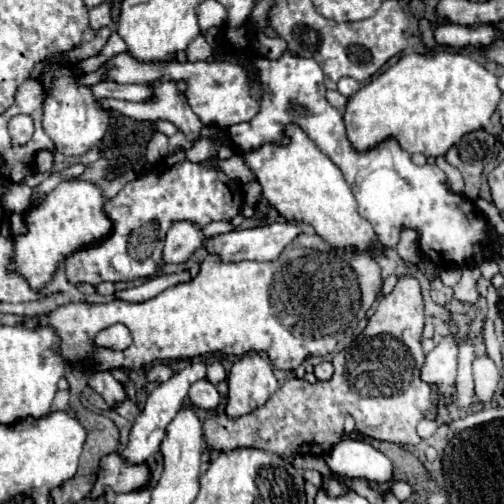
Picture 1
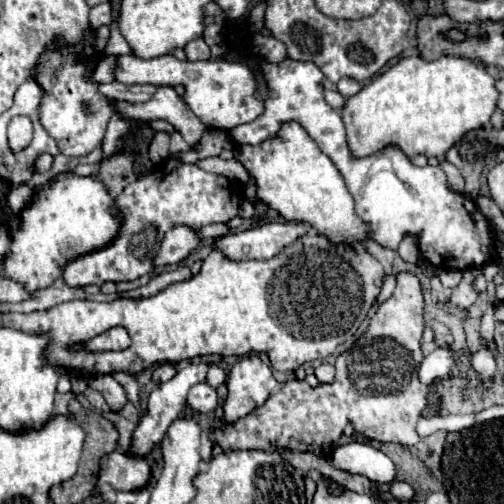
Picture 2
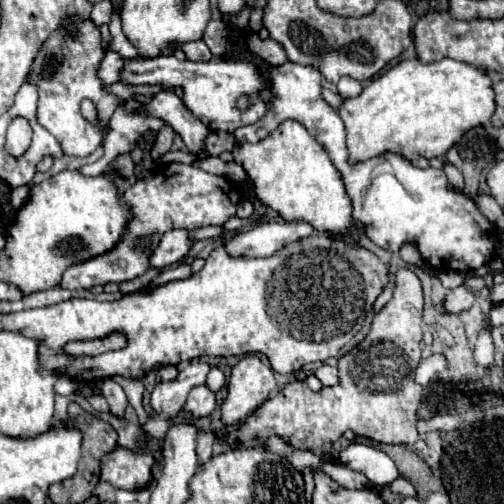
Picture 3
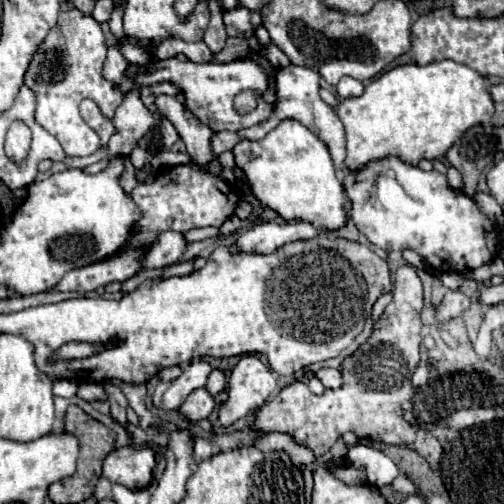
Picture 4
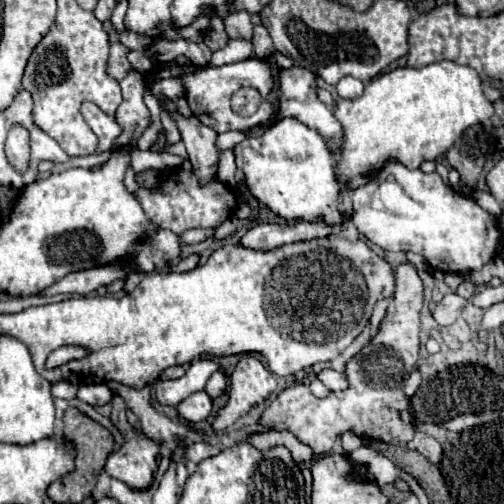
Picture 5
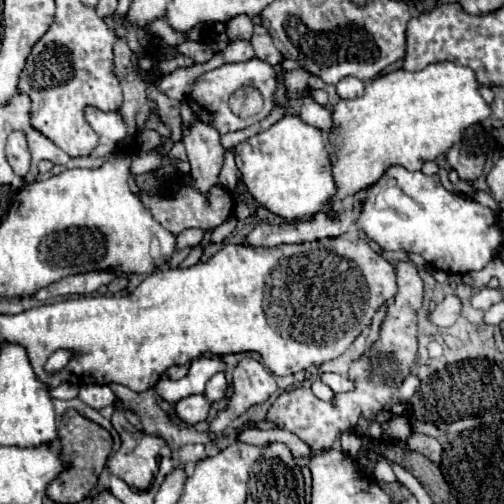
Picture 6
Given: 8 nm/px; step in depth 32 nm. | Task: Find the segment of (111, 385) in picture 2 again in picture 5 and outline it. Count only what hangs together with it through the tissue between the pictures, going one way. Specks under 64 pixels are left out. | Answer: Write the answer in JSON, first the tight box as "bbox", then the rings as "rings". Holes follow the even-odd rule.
{"bbox":[104,396,160,490],"rings":[[[114,396],[114,398],[112,398],[112,416],[110,416],[110,420],[112,420],[112,424],[122,432],[124,444],[122,444],[122,448],[120,448],[118,452],[112,452],[112,454],[108,456],[108,462],[106,462],[104,470],[106,470],[112,478],[118,478],[118,480],[122,480],[124,484],[128,484],[130,488],[136,488],[136,490],[148,488],[153,481],[154,472],[156,472],[156,468],[158,468],[156,456],[158,456],[158,452],[160,452],[160,442],[156,442],[156,440],[152,440],[152,438],[148,438],[148,436],[138,434],[138,432],[128,424],[128,420],[126,420],[126,406],[124,406],[124,400],[122,400],[120,396]]]}

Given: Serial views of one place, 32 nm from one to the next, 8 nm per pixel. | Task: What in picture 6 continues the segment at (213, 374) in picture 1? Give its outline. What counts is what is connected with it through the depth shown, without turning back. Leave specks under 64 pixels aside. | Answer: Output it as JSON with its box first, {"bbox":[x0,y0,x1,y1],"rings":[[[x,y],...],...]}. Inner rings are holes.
{"bbox":[204,372,228,404],"rings":[[[218,372],[218,374],[214,374],[214,376],[208,380],[206,390],[204,390],[204,396],[206,396],[206,400],[208,400],[210,404],[214,404],[214,402],[218,402],[218,400],[222,400],[222,398],[226,396],[226,390],[228,390],[226,376],[224,376],[222,372]]]}

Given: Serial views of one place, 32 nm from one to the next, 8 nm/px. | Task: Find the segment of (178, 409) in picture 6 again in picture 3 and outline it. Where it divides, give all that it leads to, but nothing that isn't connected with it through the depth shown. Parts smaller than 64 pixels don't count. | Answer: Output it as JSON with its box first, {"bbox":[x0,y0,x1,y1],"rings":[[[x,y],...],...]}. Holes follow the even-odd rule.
{"bbox":[184,386,216,418],"rings":[[[196,386],[196,388],[188,394],[188,400],[186,400],[186,404],[184,404],[184,410],[186,410],[192,418],[210,416],[214,408],[216,408],[214,394],[212,394],[206,386]]]}

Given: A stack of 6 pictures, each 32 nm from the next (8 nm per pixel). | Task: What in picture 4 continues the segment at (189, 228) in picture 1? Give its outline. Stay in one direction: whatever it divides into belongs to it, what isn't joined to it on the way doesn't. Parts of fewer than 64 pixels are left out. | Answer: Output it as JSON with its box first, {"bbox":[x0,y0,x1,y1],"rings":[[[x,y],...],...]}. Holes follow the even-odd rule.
{"bbox":[142,230,186,270],"rings":[[[172,230],[162,232],[156,238],[156,244],[152,244],[150,248],[144,250],[144,256],[142,256],[144,270],[166,268],[166,266],[178,262],[182,258],[184,248],[186,248],[186,240],[182,234],[172,232]]]}

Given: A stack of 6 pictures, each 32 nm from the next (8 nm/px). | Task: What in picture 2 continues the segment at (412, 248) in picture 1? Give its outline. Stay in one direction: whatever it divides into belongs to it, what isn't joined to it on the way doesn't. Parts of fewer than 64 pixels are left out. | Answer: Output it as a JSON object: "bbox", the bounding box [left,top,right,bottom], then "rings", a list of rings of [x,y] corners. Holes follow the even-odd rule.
{"bbox":[398,236,422,264],"rings":[[[406,236],[404,242],[400,244],[398,248],[398,254],[404,262],[412,262],[412,264],[420,264],[422,262],[422,256],[420,256],[420,250],[418,250],[418,244],[416,244],[416,238],[412,236]]]}

